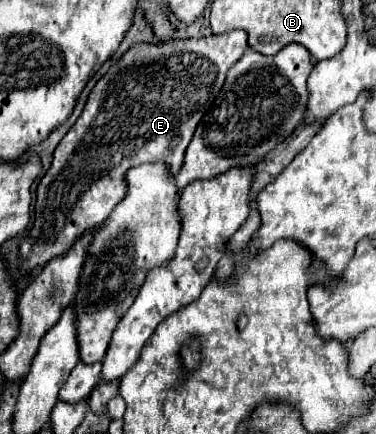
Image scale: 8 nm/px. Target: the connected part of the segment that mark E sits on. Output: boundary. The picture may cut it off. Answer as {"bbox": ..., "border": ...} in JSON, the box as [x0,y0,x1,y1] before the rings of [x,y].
{"bbox":[19,31,249,273],"border":[[[229,31],[225,35],[211,35],[211,37],[203,37],[203,39],[171,39],[171,41],[165,41],[165,43],[137,43],[133,45],[119,61],[117,65],[113,65],[107,75],[103,79],[97,81],[97,85],[93,87],[89,99],[87,99],[87,105],[81,113],[81,117],[77,119],[77,123],[69,129],[69,133],[61,139],[61,143],[57,145],[55,153],[53,153],[53,163],[49,167],[49,171],[45,173],[45,177],[41,179],[41,183],[37,185],[37,205],[35,205],[35,223],[29,231],[29,235],[25,239],[21,239],[19,243],[19,269],[21,273],[31,273],[33,269],[37,267],[43,267],[47,261],[55,259],[55,257],[61,257],[65,255],[71,245],[89,229],[97,229],[99,225],[103,225],[103,221],[109,217],[109,213],[115,209],[115,205],[119,201],[123,201],[125,193],[127,193],[127,185],[125,185],[125,173],[135,167],[135,165],[141,165],[141,163],[153,163],[153,161],[159,161],[159,159],[165,159],[169,163],[169,169],[173,175],[177,175],[181,171],[181,165],[183,165],[183,159],[185,159],[185,149],[187,145],[191,143],[191,137],[197,129],[197,123],[201,121],[201,117],[207,113],[207,107],[211,107],[211,103],[215,101],[219,89],[223,87],[223,81],[225,81],[225,75],[227,71],[243,57],[243,53],[249,49],[249,43],[247,43],[247,33],[245,31]]]}

